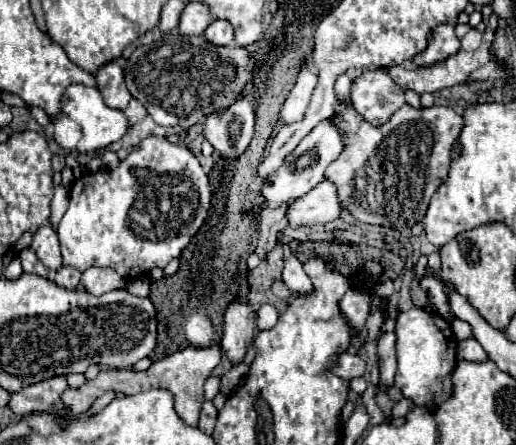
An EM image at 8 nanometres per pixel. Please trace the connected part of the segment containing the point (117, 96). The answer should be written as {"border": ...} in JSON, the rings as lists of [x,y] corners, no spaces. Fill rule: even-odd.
{"border":[[[115,61],[101,67],[97,71],[95,79],[97,79],[99,91],[101,91],[101,95],[109,107],[113,107],[113,109],[125,109],[127,107],[131,93],[125,85],[125,71]]]}

